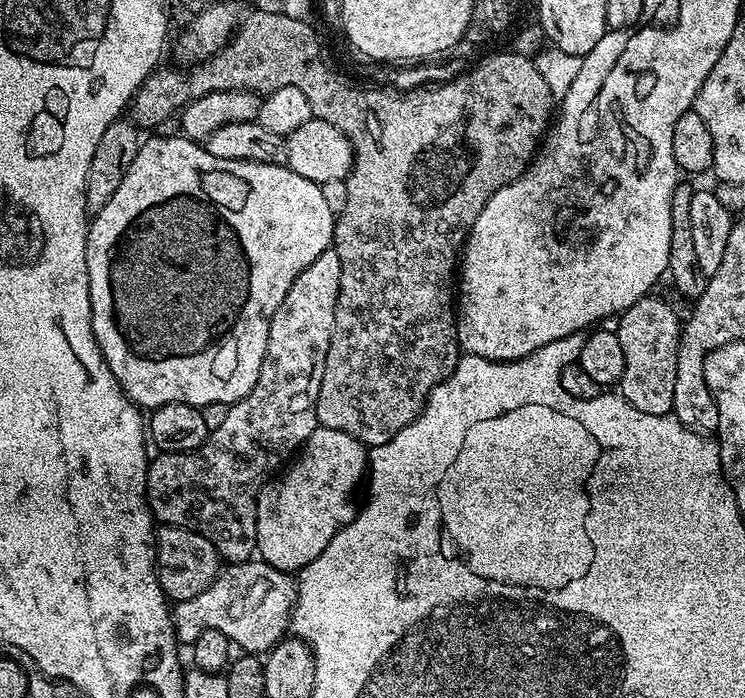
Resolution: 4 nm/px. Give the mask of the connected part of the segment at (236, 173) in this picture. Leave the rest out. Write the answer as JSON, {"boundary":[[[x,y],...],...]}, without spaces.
{"boundary":[[[156,136],[153,140],[145,139],[140,145],[134,162],[130,162],[130,170],[126,170],[126,178],[122,178],[122,186],[118,186],[118,190],[114,192],[114,198],[110,198],[110,202],[106,202],[106,206],[100,212],[95,213],[94,219],[88,226],[88,281],[90,282],[92,334],[96,339],[96,345],[100,348],[100,352],[104,356],[104,361],[110,366],[110,370],[114,374],[116,383],[128,395],[129,400],[133,404],[144,410],[155,410],[167,404],[192,404],[198,409],[206,407],[207,404],[227,404],[231,406],[249,396],[258,382],[260,371],[264,365],[264,355],[268,349],[268,327],[272,321],[274,310],[278,310],[278,306],[286,298],[286,294],[290,290],[294,278],[298,278],[298,274],[302,274],[302,270],[306,270],[306,266],[310,266],[310,262],[314,262],[314,258],[318,258],[318,254],[322,254],[332,244],[334,208],[332,212],[332,204],[324,197],[325,189],[321,185],[302,178],[302,174],[293,172],[288,166],[259,164],[256,160],[214,158],[214,154],[210,154],[207,147],[201,146],[197,141],[189,140],[184,136],[177,137]]]}

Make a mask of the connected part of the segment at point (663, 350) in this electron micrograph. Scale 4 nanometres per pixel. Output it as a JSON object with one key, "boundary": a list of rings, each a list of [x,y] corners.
{"boundary":[[[656,295],[643,296],[638,302],[634,302],[634,306],[630,306],[625,312],[620,313],[618,323],[620,325],[614,328],[618,342],[622,342],[622,354],[626,354],[626,366],[624,373],[618,385],[619,395],[623,396],[629,404],[635,406],[638,410],[642,410],[642,414],[654,414],[655,416],[666,416],[672,412],[672,403],[674,402],[674,378],[678,374],[678,350],[682,346],[682,320],[676,317],[675,312],[662,300],[658,300]]]}

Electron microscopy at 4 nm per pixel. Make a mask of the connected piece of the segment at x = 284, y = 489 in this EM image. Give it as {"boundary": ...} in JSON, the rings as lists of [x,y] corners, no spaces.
{"boundary":[[[316,427],[295,459],[279,475],[269,479],[256,496],[256,546],[259,559],[279,572],[289,574],[299,573],[300,569],[314,562],[314,558],[318,558],[326,546],[330,546],[334,534],[338,534],[338,530],[342,530],[356,517],[358,504],[352,499],[356,496],[356,487],[359,484],[361,487],[365,479],[367,466],[368,452],[360,441],[350,434],[342,434],[342,430]]]}

